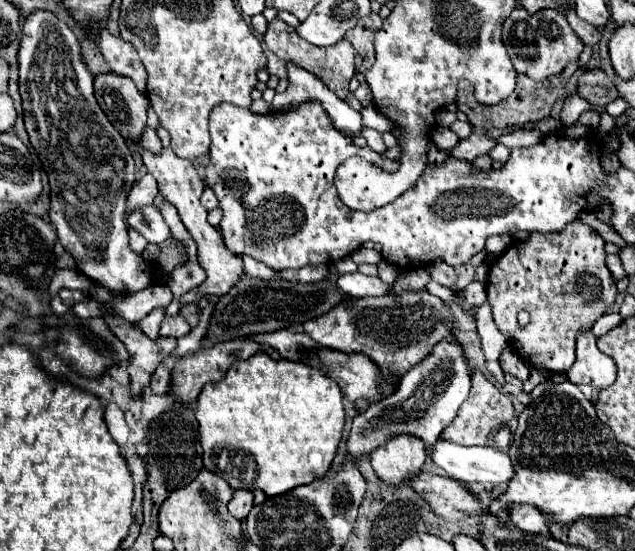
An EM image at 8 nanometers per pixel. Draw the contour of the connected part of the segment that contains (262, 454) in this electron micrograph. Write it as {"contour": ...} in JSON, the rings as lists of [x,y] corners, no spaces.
{"contour":[[[257,353],[245,361],[233,363],[225,379],[207,383],[197,399],[195,417],[199,423],[203,465],[207,471],[225,479],[231,489],[261,489],[267,497],[313,483],[327,473],[341,441],[345,425],[341,399],[343,393],[335,381],[299,361],[275,361],[267,353]]]}

